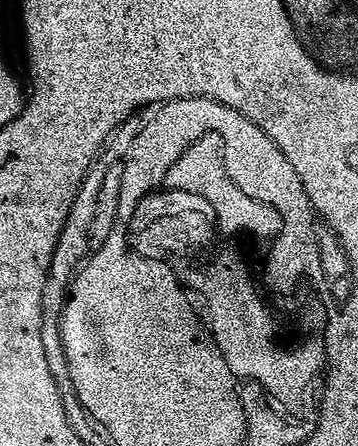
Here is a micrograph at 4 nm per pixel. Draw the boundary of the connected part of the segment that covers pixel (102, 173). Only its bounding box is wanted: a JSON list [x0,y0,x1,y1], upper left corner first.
[44,113,145,316]

